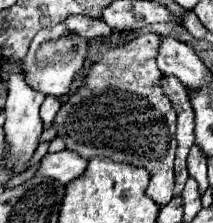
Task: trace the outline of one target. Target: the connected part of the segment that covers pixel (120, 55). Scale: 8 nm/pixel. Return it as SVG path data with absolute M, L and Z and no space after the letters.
M154 32L142 34L114 48L110 48L108 42L100 42L98 44L100 60L96 60L90 66L90 72L84 78L84 84L74 94L70 94L68 100L62 102L52 126L56 130L56 136L60 136L66 142L66 148L72 152L78 152L82 158L106 156L106 158L112 158L114 162L126 162L126 164L146 168L150 172L150 184L146 194L156 204L164 206L172 200L172 188L174 188L176 112L160 88L162 72L156 66L156 54L158 54L160 42L162 42L162 36Z

